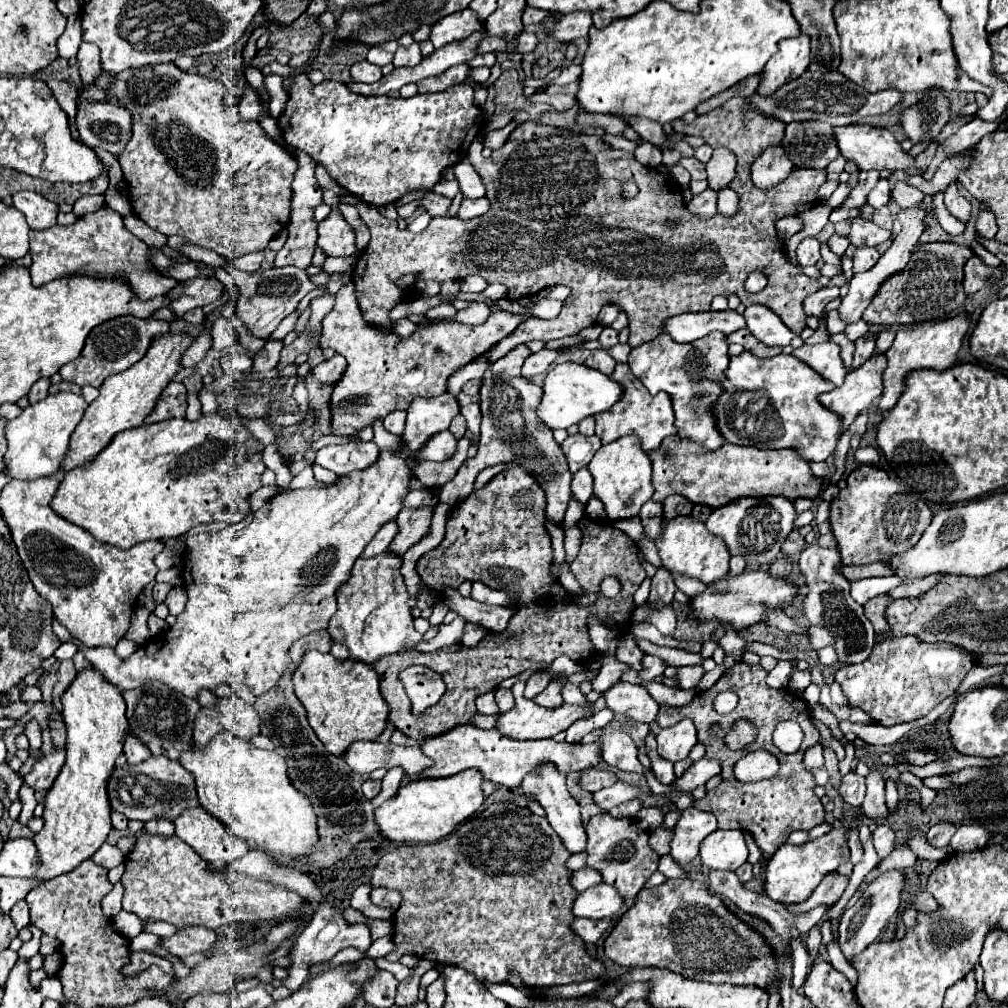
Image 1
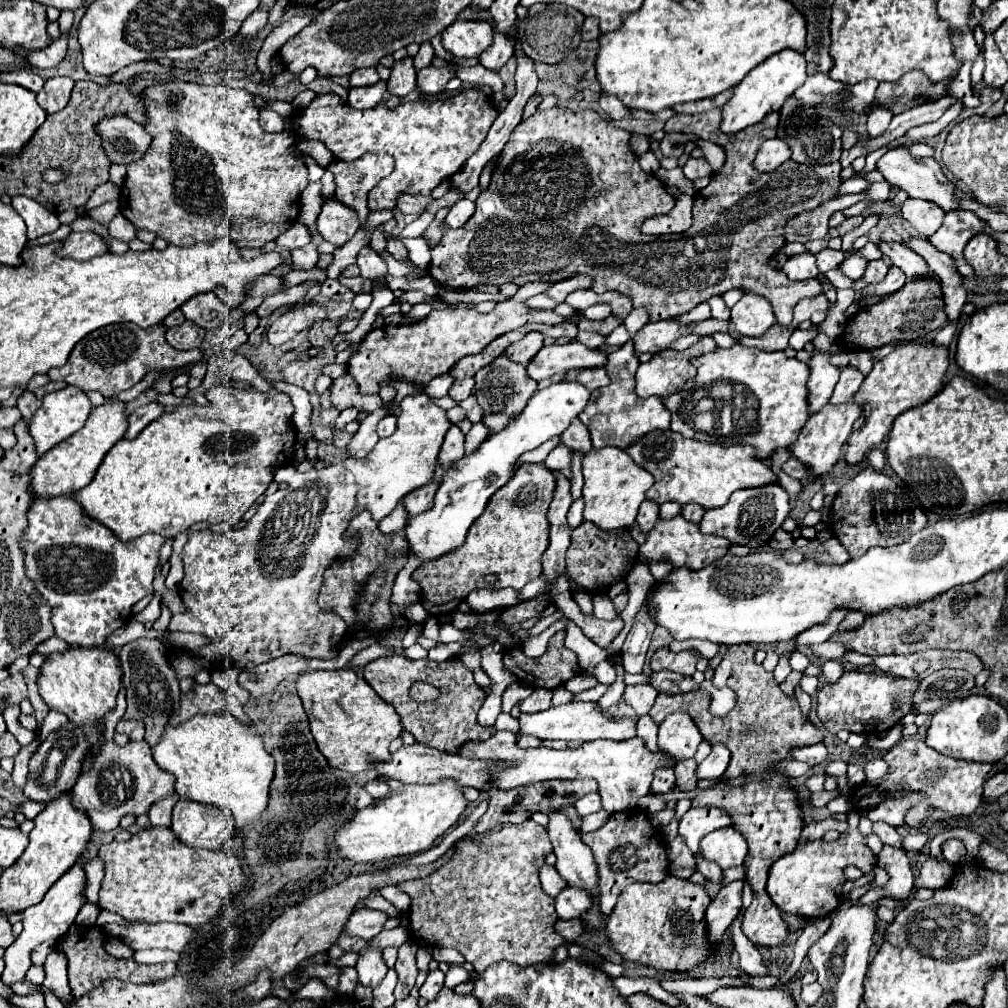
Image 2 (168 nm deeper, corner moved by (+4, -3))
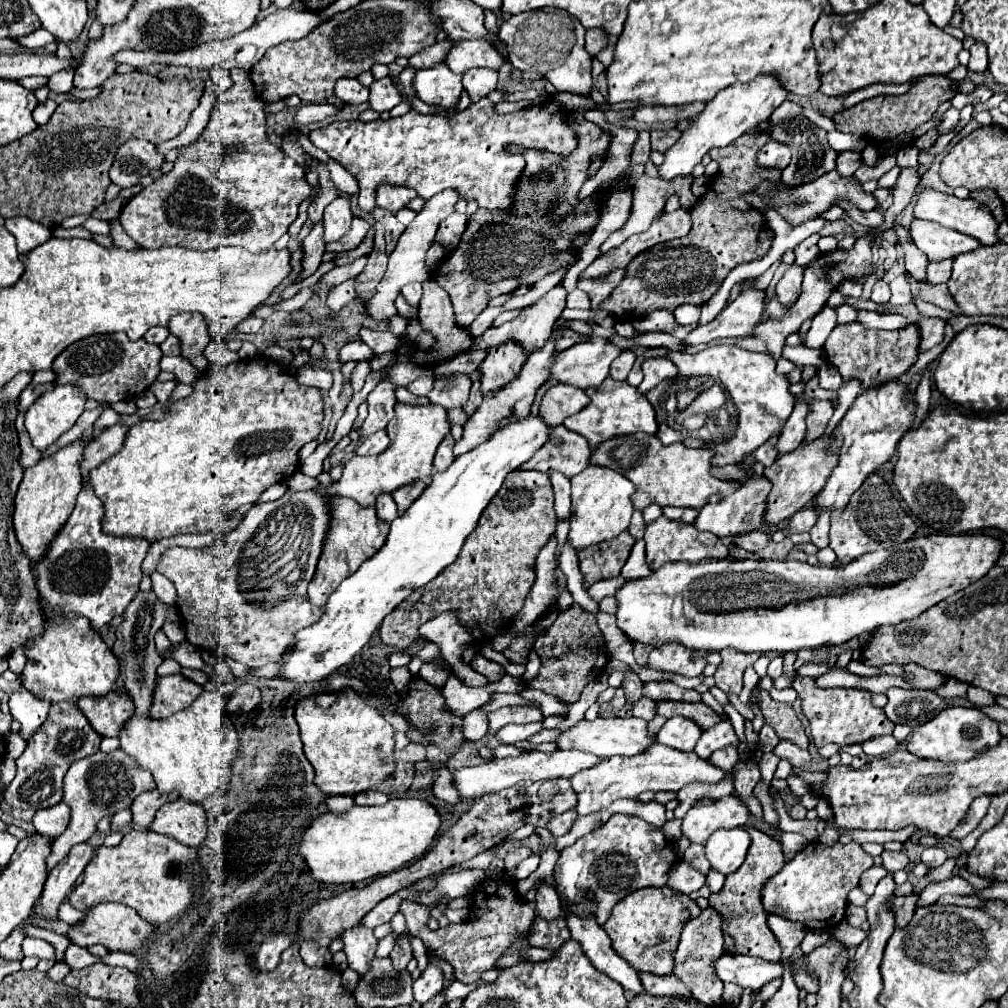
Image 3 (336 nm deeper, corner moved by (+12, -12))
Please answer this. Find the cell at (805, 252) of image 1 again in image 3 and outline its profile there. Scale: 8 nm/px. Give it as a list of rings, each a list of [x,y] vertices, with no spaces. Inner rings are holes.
[[[792,265],[784,277],[778,281],[776,285],[776,295],[780,299],[782,305],[792,307],[800,295],[800,287],[802,287],[802,267],[800,265]]]

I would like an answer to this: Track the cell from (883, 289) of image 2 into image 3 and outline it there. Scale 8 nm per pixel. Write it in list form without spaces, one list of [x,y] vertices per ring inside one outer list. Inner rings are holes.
[[[896,277],[890,283],[890,291],[892,291],[892,297],[890,297],[892,305],[906,305],[906,303],[912,301],[912,297],[910,297],[910,285],[908,285],[906,277]]]

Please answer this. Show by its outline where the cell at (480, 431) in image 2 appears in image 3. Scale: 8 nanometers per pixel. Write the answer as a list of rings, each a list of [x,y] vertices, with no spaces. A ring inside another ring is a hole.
[[[592,335],[586,343],[576,343],[558,353],[558,363],[554,363],[554,371],[550,371],[550,379],[580,389],[598,387],[608,377],[610,363],[620,353],[622,349],[608,339]]]

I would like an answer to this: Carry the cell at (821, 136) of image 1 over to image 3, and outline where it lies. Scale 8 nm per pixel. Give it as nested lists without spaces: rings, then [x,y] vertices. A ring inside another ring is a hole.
[[[784,101],[768,119],[768,129],[770,129],[770,137],[774,141],[780,141],[784,145],[788,145],[792,149],[792,161],[790,165],[782,171],[782,181],[786,185],[798,185],[798,183],[808,183],[812,179],[818,179],[820,175],[836,169],[836,157],[838,153],[828,145],[828,133],[818,127],[812,125],[812,121],[804,115],[802,105],[792,103],[792,101]]]

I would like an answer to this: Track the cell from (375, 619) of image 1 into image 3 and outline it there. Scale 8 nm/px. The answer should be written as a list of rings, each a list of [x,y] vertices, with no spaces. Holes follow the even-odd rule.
[[[334,497],[334,503],[330,505],[334,507],[330,533],[326,537],[314,579],[308,585],[308,599],[318,607],[324,607],[328,595],[348,575],[352,575],[366,559],[370,559],[370,555],[378,553],[378,547],[382,547],[382,543],[386,541],[386,531],[388,531],[388,523],[378,521],[374,507],[360,507],[354,499],[346,497]]]

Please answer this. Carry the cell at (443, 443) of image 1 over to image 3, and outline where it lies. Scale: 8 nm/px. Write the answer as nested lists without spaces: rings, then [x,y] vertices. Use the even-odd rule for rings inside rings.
[[[446,435],[444,441],[440,443],[438,451],[436,451],[436,457],[434,457],[434,469],[436,471],[446,471],[446,467],[450,467],[450,463],[454,461],[454,439],[452,435]]]

